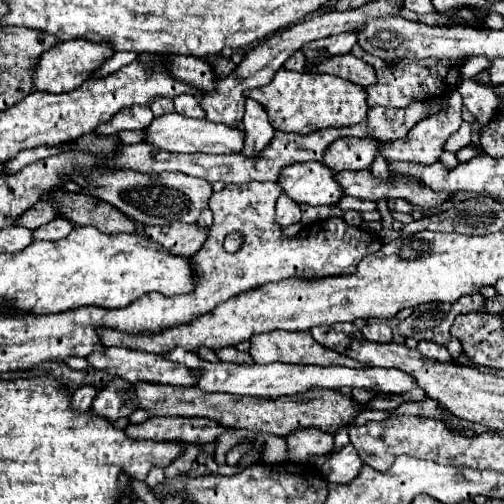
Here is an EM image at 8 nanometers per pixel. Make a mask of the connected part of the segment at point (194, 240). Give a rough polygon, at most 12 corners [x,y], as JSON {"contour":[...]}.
{"contour":[[198,223],[146,227],[150,241],[192,257],[208,239]]}

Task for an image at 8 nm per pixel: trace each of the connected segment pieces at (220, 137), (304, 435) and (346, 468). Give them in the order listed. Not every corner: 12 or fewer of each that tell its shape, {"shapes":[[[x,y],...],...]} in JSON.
{"shapes":[[[180,113],[156,117],[146,143],[172,153],[240,153],[244,131]],[[320,429],[286,437],[290,461],[334,451],[334,437]],[[352,445],[326,461],[330,483],[350,483],[362,461]]]}

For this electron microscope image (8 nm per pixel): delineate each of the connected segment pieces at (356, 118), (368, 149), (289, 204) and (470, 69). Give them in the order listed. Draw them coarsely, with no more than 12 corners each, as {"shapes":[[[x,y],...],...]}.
{"shapes":[[[280,69],[244,97],[272,127],[356,125],[366,91],[336,75]],[[356,137],[334,141],[324,165],[334,173],[368,169],[378,155],[378,141]],[[288,195],[276,201],[276,223],[300,223],[300,207]],[[472,57],[464,63],[460,75],[470,79],[492,65],[488,57]]]}

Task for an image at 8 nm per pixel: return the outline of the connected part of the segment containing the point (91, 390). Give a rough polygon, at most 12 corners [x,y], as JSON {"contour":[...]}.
{"contour":[[84,385],[72,395],[74,411],[90,411],[98,387]]}

